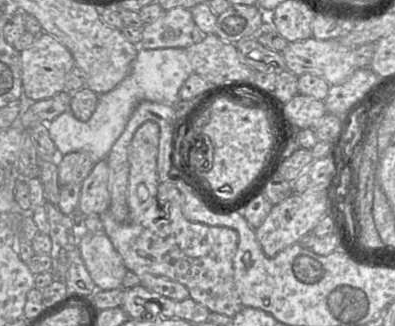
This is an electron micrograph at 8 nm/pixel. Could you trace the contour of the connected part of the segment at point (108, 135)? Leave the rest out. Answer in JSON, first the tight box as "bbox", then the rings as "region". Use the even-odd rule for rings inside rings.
{"bbox":[48,49,193,163],"region":[[[139,49],[129,75],[111,91],[98,95],[96,109],[88,121],[78,120],[69,107],[48,123],[49,134],[59,156],[80,151],[89,153],[95,163],[105,160],[141,102],[175,105],[179,101],[180,88],[192,74],[193,68],[185,49]]]}

